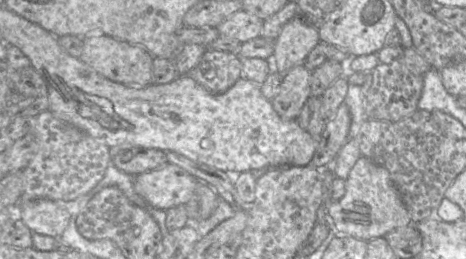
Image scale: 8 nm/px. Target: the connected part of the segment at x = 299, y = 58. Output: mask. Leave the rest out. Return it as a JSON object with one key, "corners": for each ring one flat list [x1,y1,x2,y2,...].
{"corners":[[300,17,288,21,275,39,272,69,284,75,291,68,302,64,320,42,317,27]]}

